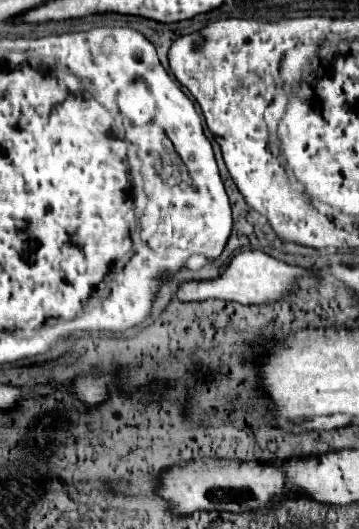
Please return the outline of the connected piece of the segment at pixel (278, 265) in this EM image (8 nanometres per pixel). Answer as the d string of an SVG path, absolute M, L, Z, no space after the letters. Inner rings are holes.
M244 250L236 254L226 270L212 280L190 280L182 282L176 290L176 298L180 302L200 302L208 298L220 298L220 300L234 300L240 304L262 304L262 302L276 302L286 292L292 290L298 278L304 276L304 270L298 266L290 266L282 260L272 258L270 254L262 250Z

